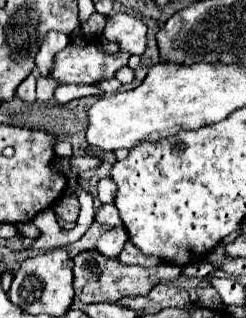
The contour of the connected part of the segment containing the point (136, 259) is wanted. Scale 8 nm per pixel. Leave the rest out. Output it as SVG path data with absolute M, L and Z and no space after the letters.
M127 241L127 245L123 247L119 261L125 265L139 265L139 267L155 267L161 263L161 259L157 259L157 257L141 255L141 251L137 251L137 247L131 241Z

